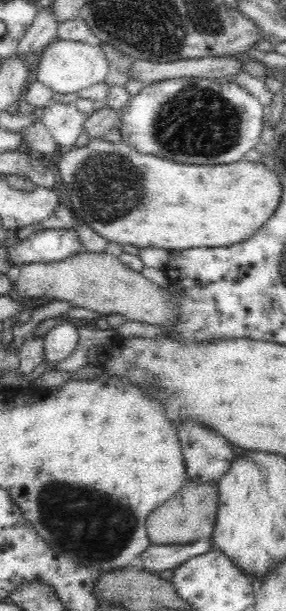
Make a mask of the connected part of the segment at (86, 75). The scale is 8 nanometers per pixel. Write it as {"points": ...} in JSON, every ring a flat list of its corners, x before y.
{"points":[[57,39,42,50,38,56,38,82,60,94,80,93,94,84,102,83,108,72,109,64,100,44,92,40,89,43]]}

